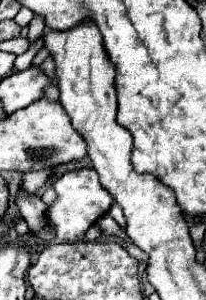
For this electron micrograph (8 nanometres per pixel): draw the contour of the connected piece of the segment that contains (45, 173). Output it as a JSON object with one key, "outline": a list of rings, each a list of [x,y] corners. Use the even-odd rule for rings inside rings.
{"outline":[[[44,167],[40,171],[26,171],[20,179],[20,189],[30,195],[38,193],[54,175],[56,175],[56,167]]]}

